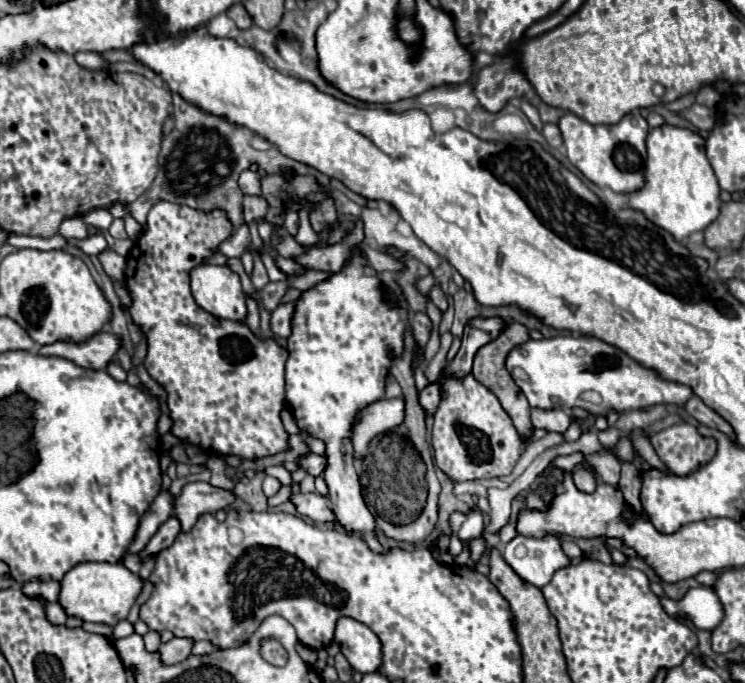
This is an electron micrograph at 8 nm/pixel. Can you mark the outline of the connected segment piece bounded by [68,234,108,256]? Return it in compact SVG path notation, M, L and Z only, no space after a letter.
M100 234L88 236L88 238L84 238L84 240L68 240L68 244L82 248L88 256L98 256L98 254L102 254L102 252L108 248L104 236L100 236Z

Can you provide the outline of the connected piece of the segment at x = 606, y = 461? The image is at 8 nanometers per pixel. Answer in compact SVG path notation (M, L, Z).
M598 452L598 454L590 454L586 456L588 464L592 464L592 468L596 468L596 474L600 476L602 482L616 486L620 482L620 462L618 458L614 458L608 452Z

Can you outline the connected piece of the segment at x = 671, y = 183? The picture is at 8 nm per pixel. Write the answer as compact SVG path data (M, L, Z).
M664 124L652 128L648 138L648 160L644 172L644 188L628 194L628 206L642 212L656 226L664 228L682 242L692 232L704 230L716 220L720 210L720 186L704 152L704 138L686 128Z

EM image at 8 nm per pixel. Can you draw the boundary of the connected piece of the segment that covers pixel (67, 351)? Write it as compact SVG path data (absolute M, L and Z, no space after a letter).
M98 332L92 336L92 340L88 340L88 344L50 344L42 346L40 354L60 356L90 370L106 370L108 364L116 358L120 346L120 336L112 332Z

